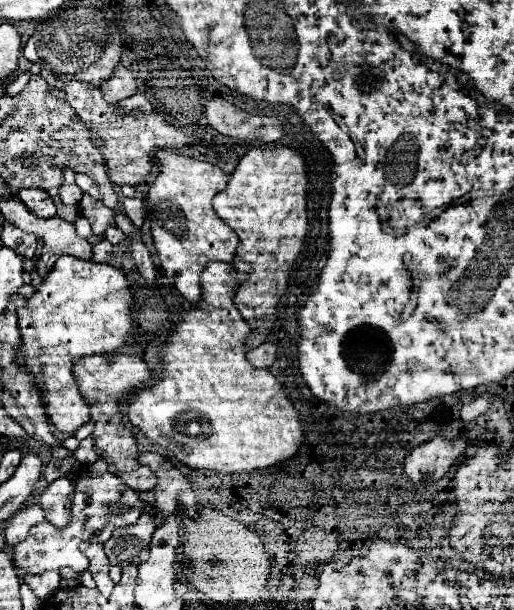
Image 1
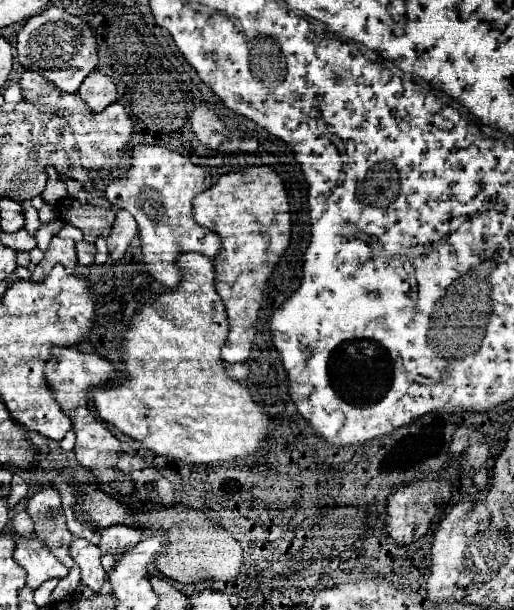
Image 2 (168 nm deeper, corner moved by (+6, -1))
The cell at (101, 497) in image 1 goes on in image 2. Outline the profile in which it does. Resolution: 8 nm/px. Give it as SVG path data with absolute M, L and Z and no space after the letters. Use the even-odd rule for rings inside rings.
M36 534L16 538L14 560L26 570L26 584L34 590L48 578L64 578L68 574L68 566L64 566Z

